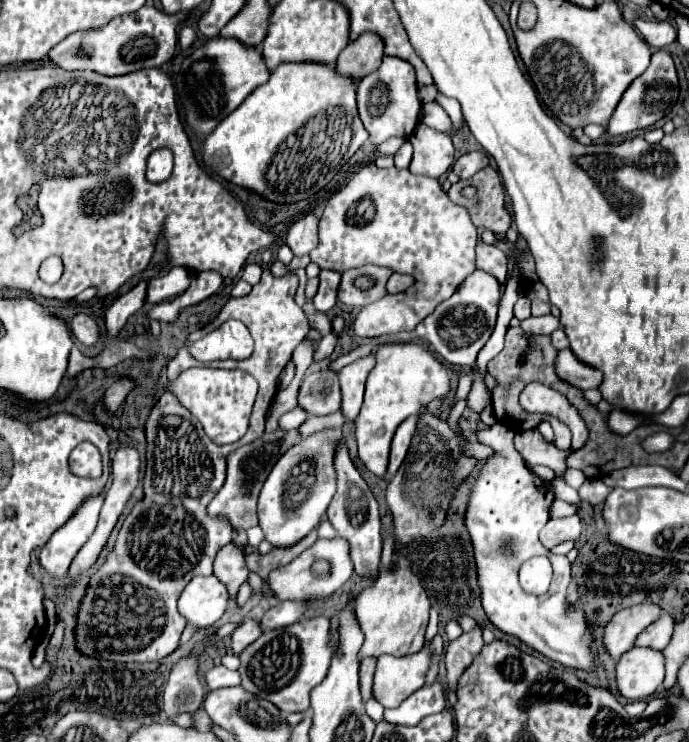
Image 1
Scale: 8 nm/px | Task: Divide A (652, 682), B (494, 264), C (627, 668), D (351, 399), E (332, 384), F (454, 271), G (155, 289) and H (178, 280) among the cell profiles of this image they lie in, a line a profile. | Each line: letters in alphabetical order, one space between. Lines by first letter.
A C
B
D
E
F
G H

